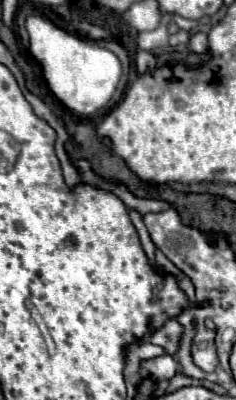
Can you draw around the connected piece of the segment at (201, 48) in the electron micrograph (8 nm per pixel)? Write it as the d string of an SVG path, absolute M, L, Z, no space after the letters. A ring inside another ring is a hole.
M192 33L190 39L188 39L188 49L192 53L206 53L208 51L208 39L204 33Z

